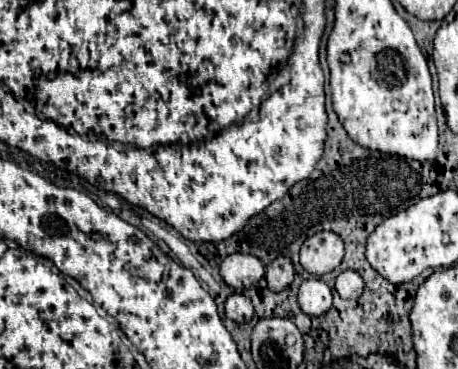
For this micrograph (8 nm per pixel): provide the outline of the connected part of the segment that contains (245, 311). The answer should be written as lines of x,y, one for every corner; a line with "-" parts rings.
240,292
232,294
232,296
226,300
224,308
226,308
226,318
230,318
230,320
234,320
234,322
238,322
238,324
250,322
252,316
254,316
254,306
252,306
252,302
250,302
244,294
240,294

